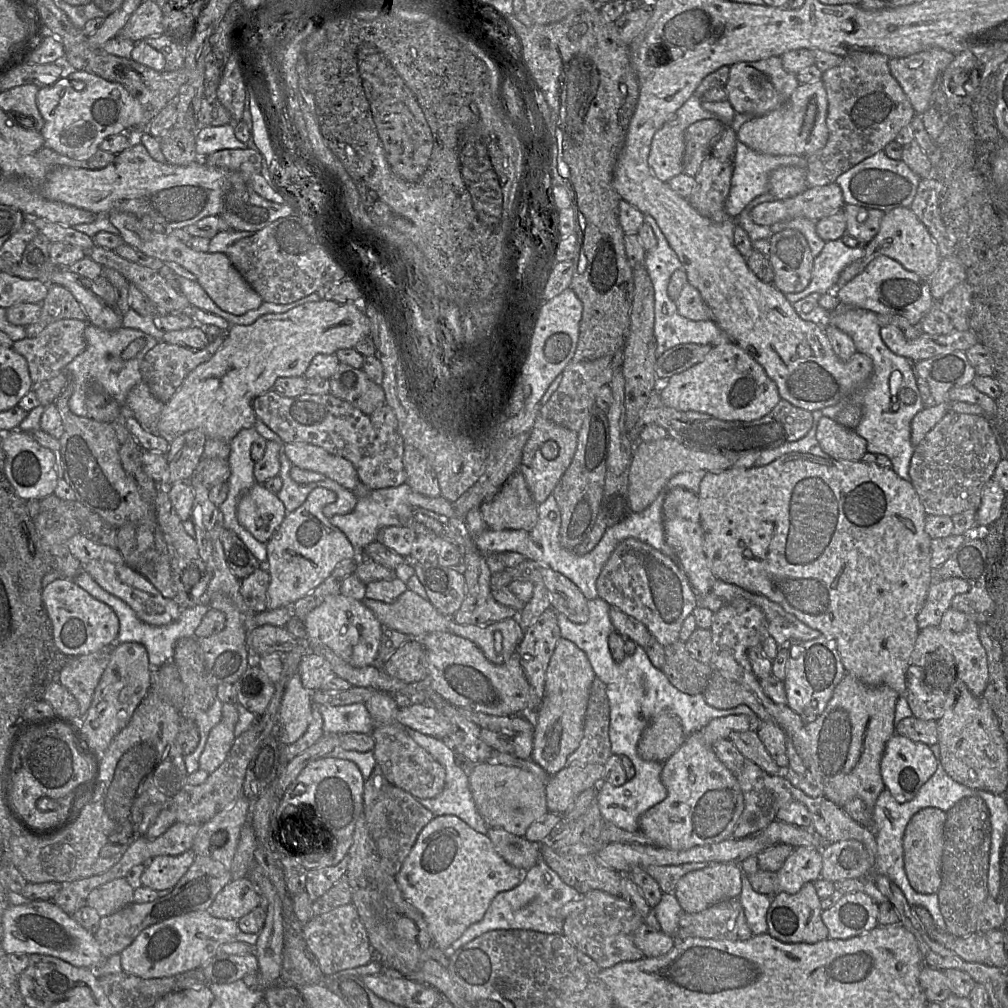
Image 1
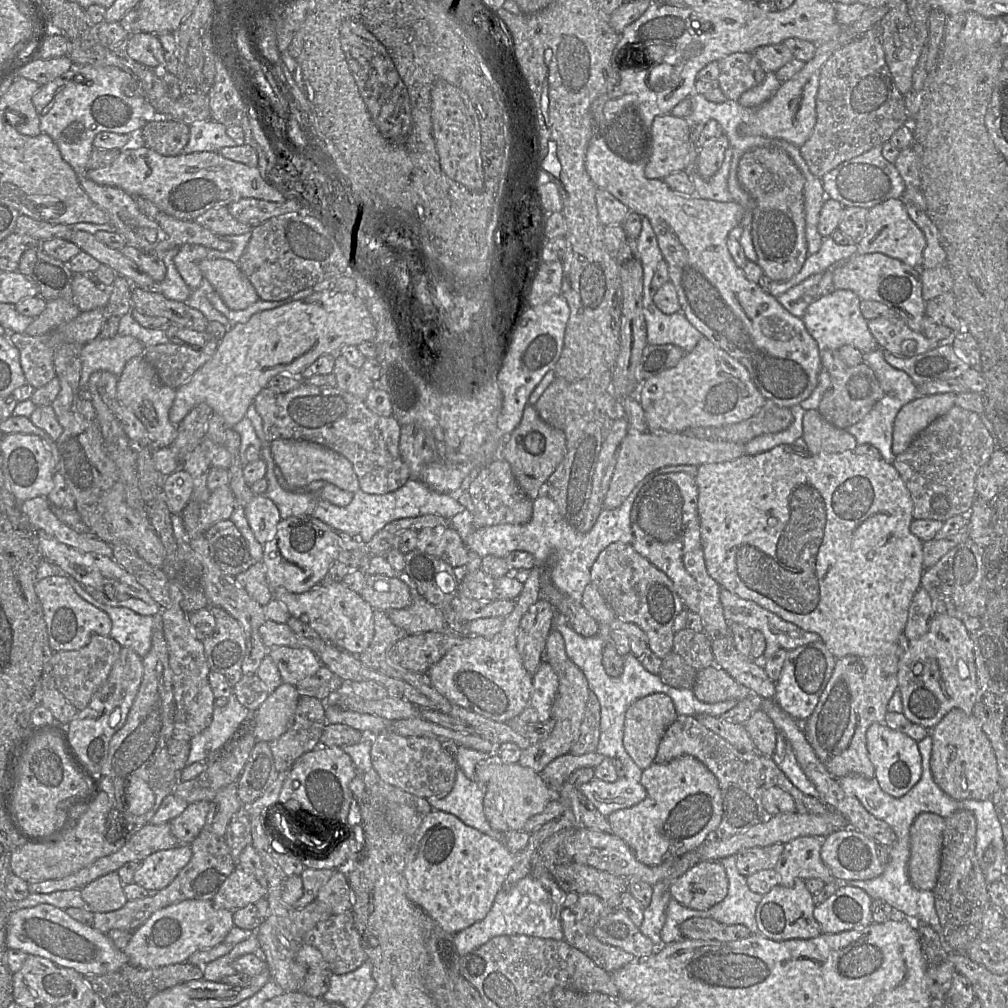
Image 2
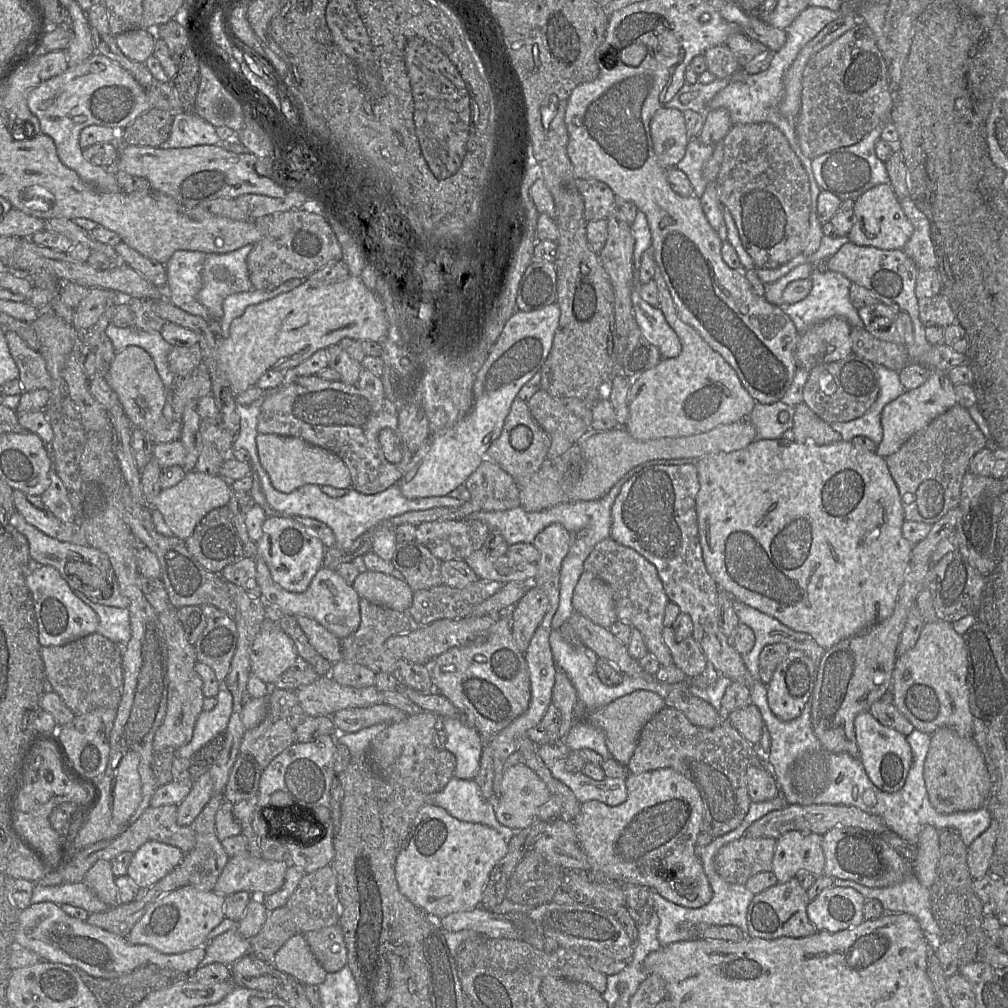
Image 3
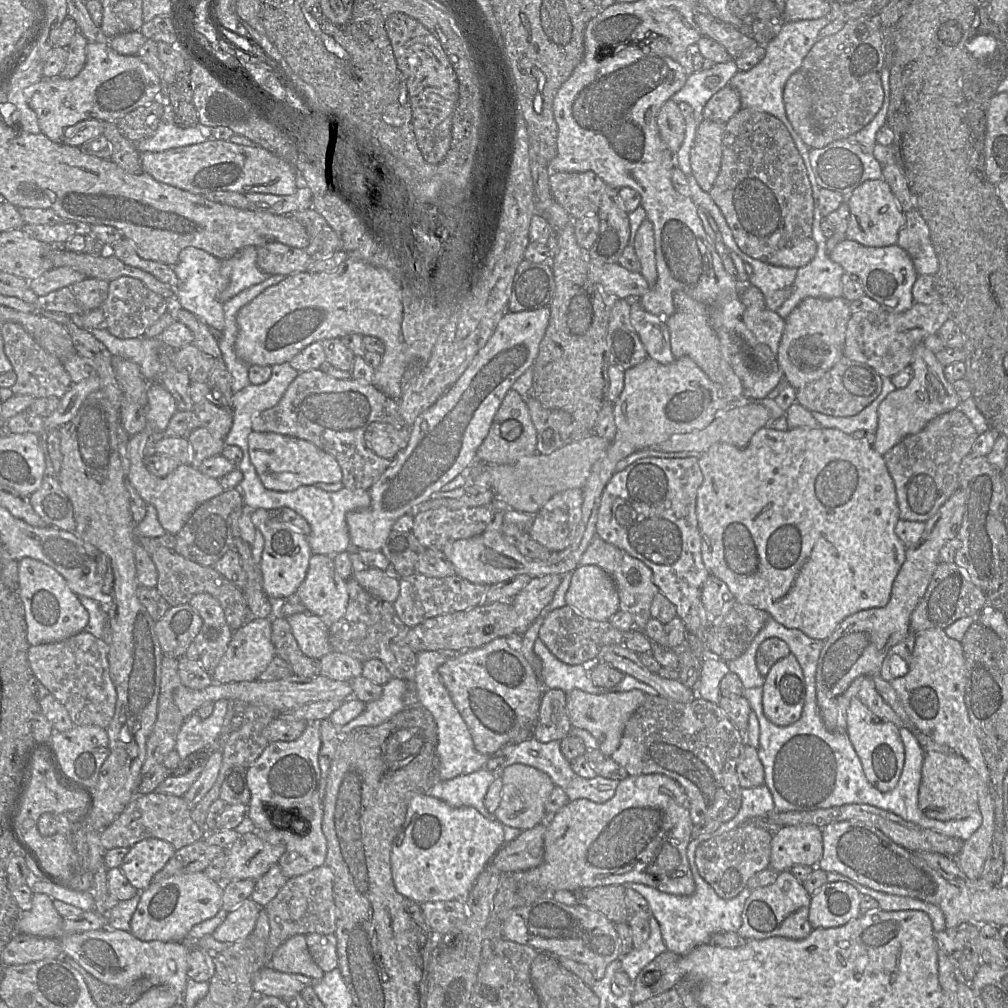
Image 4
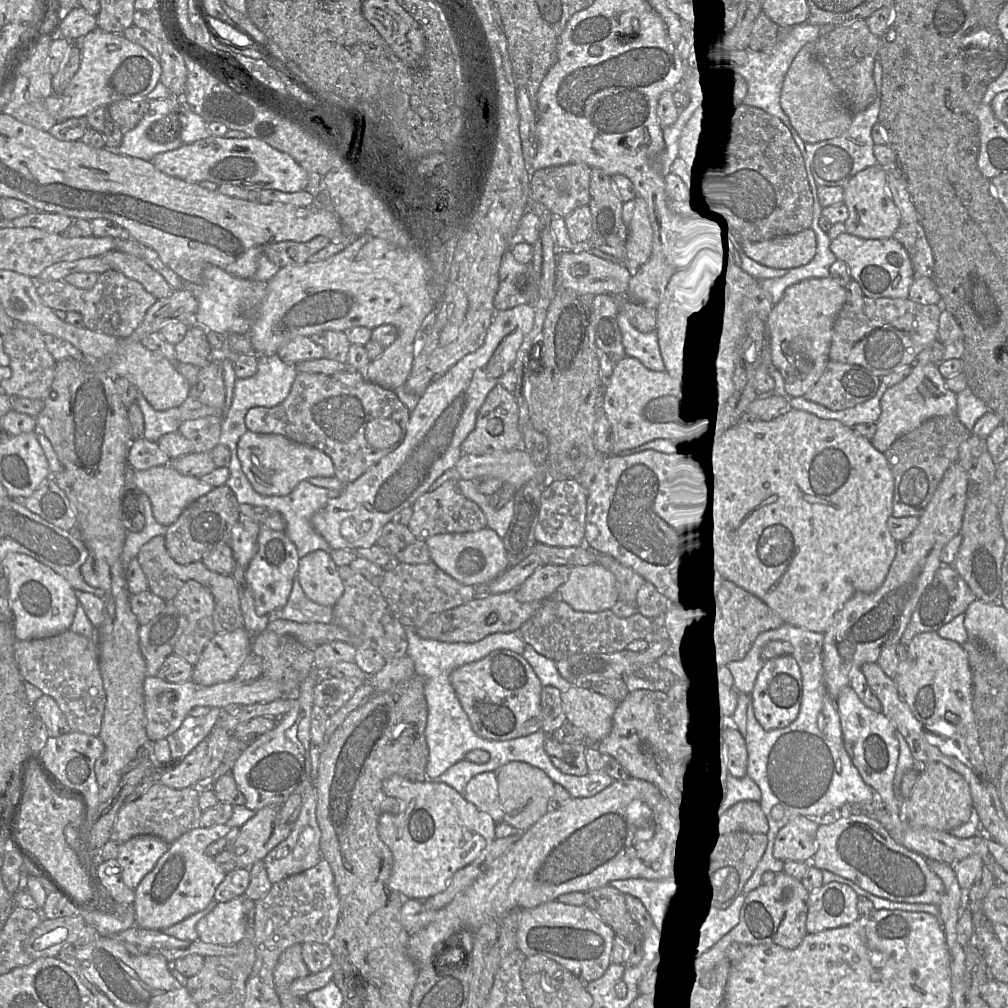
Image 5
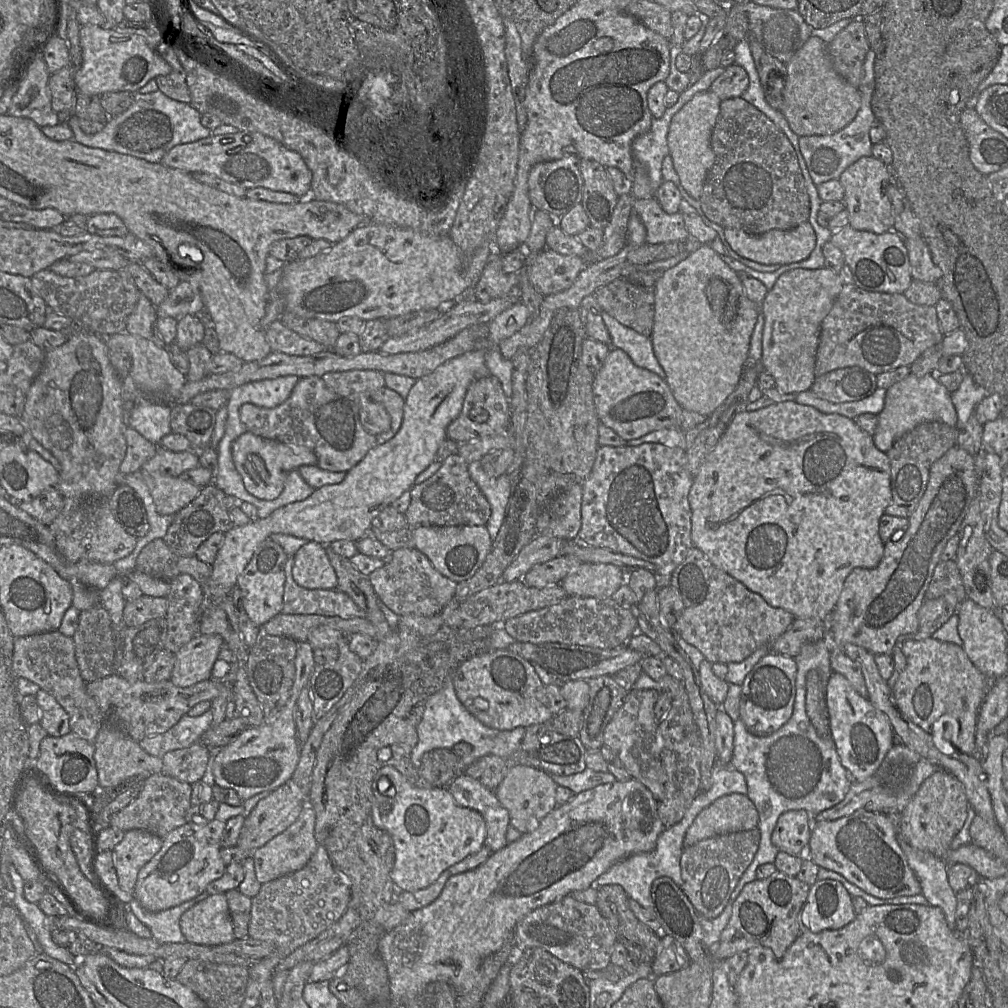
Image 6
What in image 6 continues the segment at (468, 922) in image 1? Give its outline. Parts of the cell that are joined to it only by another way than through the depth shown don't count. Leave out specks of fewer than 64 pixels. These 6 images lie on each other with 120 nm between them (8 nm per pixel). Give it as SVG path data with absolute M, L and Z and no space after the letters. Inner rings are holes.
M391 766L380 769L376 779L380 775L387 776L394 785L390 788L383 787L382 795L380 795L377 782L373 784L372 819L374 825L386 831L394 842L394 865L390 878L399 891L414 892L427 888L443 871L467 856L477 853L484 846L487 828L483 816L474 809L460 806L447 787L418 787Z

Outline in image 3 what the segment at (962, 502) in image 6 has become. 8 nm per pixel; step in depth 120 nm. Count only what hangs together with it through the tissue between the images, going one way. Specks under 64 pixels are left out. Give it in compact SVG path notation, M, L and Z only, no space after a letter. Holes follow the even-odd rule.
M960 507L950 510L932 525L924 540L913 545L909 568L890 617L838 642L823 654L812 693L811 722L815 736L827 751L859 757L854 720L860 713L870 712L871 705L890 690L900 636L932 567L932 554L942 540L956 533L961 518Z

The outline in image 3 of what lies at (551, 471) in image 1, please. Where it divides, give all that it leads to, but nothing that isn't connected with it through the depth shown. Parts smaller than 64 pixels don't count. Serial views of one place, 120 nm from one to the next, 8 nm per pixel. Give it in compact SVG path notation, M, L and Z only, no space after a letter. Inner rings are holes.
M516 397L504 421L502 432L488 448L486 458L498 464L518 483L532 476L548 461L550 445L550 436L533 418L527 402Z

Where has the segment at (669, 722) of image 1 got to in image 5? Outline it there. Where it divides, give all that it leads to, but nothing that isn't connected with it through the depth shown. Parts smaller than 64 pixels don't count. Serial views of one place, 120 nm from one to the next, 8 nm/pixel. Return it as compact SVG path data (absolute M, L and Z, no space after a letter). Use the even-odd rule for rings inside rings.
M572 685L561 694L561 698L567 721L583 729L590 742L598 744L611 732L613 715L619 703L592 691L584 685Z

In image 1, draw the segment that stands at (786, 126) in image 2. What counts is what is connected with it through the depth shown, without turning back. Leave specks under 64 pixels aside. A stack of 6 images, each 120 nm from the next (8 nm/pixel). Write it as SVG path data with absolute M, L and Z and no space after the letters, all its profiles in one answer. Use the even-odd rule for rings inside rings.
M822 80L813 84L800 84L786 104L746 121L736 132L736 137L759 153L772 156L807 156L822 149L827 143L827 112L828 99Z

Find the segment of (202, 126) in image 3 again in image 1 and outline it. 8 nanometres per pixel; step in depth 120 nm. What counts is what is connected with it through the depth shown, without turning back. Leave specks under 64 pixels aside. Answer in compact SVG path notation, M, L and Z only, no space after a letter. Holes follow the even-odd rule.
M238 122L215 127L198 127L195 131L196 153L198 160L224 149L247 149L246 143L239 141L234 135L234 126Z

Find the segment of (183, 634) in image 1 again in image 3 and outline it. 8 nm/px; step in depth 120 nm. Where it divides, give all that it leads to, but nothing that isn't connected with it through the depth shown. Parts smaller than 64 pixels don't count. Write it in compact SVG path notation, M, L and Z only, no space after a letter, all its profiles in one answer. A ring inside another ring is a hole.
M79 590L74 594L90 606L98 615L99 623L96 633L103 635L119 646L125 646L131 638L130 614L127 608L117 608L92 602Z

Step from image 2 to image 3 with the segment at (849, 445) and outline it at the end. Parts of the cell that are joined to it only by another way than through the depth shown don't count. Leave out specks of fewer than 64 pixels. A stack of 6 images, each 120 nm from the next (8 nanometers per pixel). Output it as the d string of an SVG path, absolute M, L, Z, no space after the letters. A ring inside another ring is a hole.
M804 402L794 408L792 431L796 442L821 446L842 440L841 435L833 430L830 424L820 419Z

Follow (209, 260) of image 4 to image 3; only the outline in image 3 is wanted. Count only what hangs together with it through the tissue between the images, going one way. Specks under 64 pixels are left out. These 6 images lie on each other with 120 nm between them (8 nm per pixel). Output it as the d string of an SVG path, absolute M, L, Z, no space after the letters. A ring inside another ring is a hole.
M177 250L165 264L166 298L175 306L206 320L212 319L197 299L202 288L202 269L206 254L201 251Z

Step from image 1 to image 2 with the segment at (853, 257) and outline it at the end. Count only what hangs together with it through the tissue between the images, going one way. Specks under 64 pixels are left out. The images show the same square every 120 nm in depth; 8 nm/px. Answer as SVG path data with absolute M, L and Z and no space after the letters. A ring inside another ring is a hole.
M830 236L823 239L821 248L809 255L798 274L784 282L771 281L768 292L777 297L814 274L822 274L840 260L847 260L858 252L858 245L841 245Z

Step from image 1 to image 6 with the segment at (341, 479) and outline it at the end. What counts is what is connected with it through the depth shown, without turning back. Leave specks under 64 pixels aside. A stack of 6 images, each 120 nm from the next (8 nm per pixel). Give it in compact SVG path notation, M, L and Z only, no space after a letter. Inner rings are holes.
M249 430L233 442L232 457L246 490L264 500L276 499L281 494L290 471L298 470L303 465L317 466L318 463L316 454L307 447L266 439Z

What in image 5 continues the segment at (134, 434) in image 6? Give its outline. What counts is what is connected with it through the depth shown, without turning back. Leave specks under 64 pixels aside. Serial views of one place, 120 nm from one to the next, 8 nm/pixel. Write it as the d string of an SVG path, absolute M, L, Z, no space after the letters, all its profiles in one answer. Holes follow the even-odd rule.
M143 437L133 439L127 453L127 464L134 470L146 470L156 466L169 465L171 457L157 442Z

